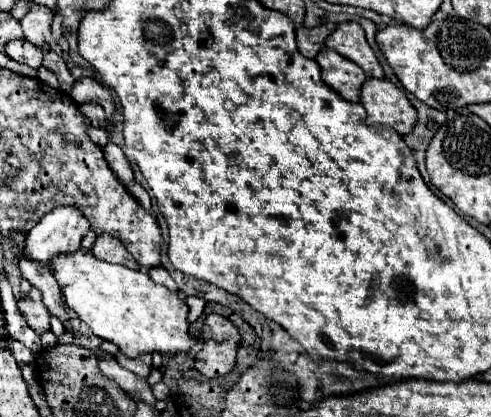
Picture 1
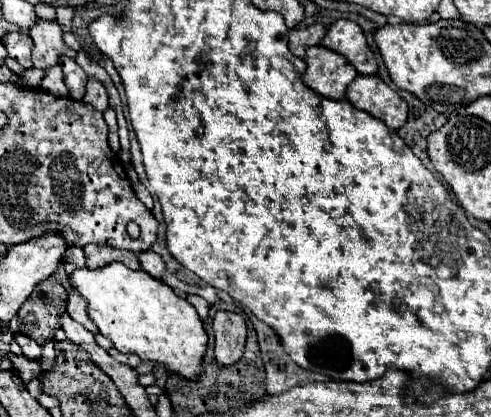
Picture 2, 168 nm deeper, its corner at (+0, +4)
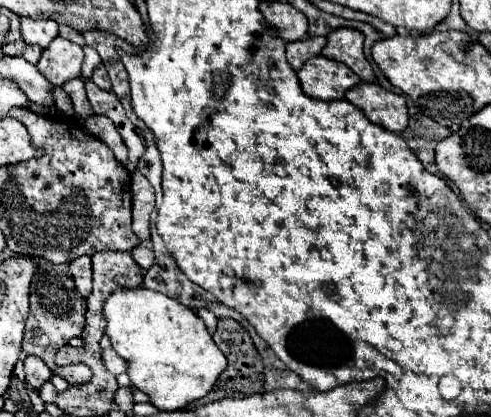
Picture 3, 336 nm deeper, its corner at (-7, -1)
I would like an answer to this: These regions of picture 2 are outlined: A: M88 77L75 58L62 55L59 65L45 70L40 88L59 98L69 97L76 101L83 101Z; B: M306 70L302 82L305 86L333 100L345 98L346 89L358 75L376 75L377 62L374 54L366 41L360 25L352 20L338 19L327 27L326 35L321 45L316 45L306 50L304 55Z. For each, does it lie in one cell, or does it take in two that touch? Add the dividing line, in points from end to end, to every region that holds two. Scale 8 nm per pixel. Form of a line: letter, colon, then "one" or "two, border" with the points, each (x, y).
A: two, border (59, 64), (63, 75), (63, 82), (67, 87), (69, 96)
B: two, border (320, 45), (343, 55), (359, 74)

